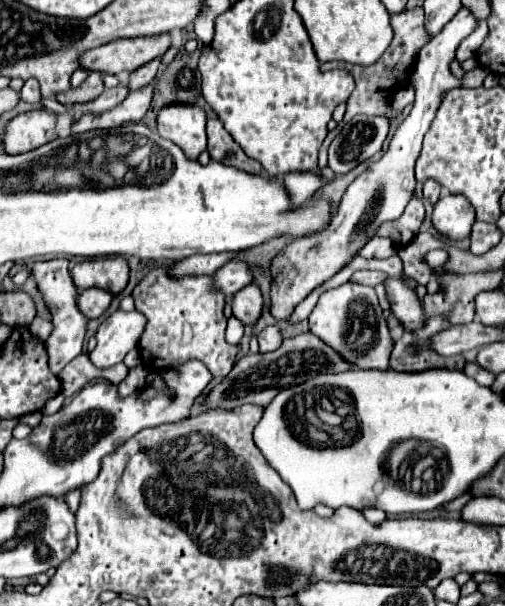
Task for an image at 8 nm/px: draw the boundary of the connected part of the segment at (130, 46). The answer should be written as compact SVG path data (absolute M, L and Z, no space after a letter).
M157 34L151 38L121 38L119 42L107 42L107 46L87 50L81 56L81 66L109 74L133 72L153 58L163 56L169 48L169 34Z

